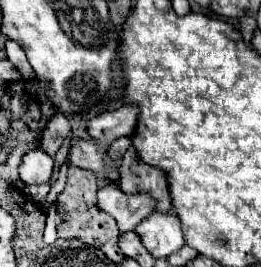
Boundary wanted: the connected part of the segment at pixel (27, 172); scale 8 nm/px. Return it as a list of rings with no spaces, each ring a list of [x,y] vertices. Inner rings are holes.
[[[32,149],[22,157],[20,179],[24,183],[48,183],[52,175],[54,159],[42,149]]]

